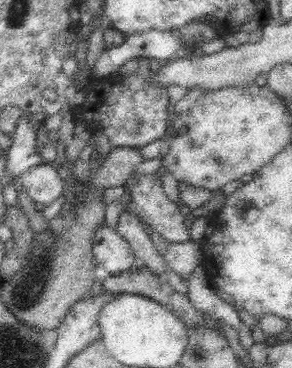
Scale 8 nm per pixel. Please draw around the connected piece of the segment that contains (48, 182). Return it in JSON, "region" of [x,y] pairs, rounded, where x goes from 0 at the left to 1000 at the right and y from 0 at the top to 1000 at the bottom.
{"region":[[[168,440],[113,451],[72,476],[65,492],[110,546],[154,563],[195,543],[229,511],[223,492],[195,473],[195,451]]]}

